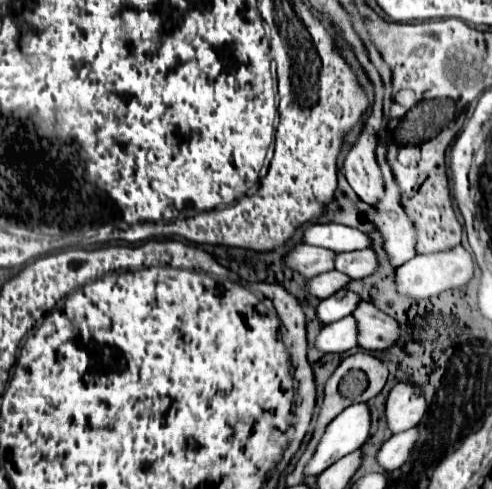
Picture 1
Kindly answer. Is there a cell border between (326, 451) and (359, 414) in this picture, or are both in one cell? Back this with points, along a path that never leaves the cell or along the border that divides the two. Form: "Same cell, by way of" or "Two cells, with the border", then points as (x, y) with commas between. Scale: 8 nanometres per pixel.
Same cell, by way of (344, 432)

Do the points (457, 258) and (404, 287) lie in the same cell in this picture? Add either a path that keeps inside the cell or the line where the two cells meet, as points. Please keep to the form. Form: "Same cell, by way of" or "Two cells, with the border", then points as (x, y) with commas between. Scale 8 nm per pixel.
Same cell, by way of (432, 282)

